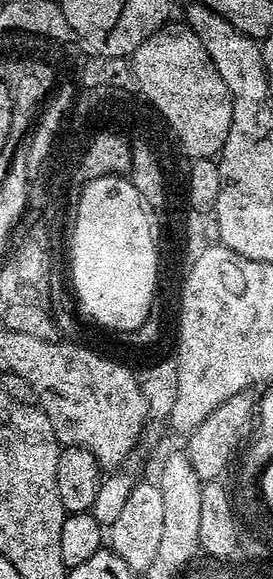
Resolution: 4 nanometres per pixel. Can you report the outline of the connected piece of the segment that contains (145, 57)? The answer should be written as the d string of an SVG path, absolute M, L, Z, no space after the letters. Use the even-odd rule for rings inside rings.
M183 22L165 25L155 34L151 43L146 43L140 48L136 56L135 76L139 80L140 87L147 92L147 97L152 99L164 111L164 116L171 119L171 123L180 135L181 143L192 155L204 155L207 159L219 156L224 147L226 137L230 133L230 121L232 120L232 98L226 81L218 73L210 53L198 41L196 34Z

